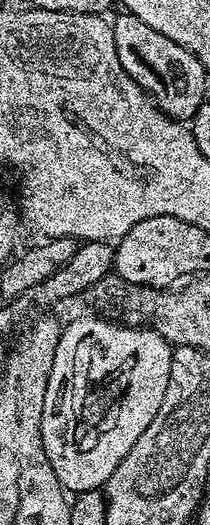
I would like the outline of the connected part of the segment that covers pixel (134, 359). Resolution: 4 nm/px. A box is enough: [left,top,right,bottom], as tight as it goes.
[43,314,174,495]

